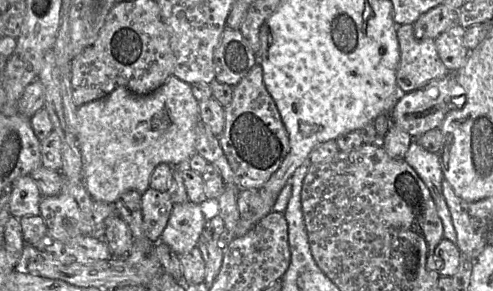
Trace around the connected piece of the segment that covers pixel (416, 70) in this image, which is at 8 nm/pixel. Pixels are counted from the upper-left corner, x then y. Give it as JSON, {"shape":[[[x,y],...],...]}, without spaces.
{"shape":[[[412,24],[397,26],[396,33],[400,51],[396,83],[401,94],[415,91],[449,73],[437,54],[434,39],[415,38]]]}

